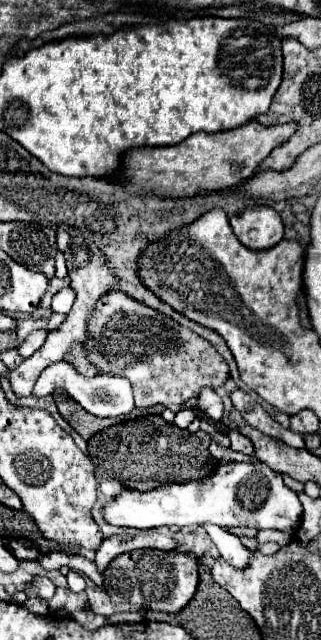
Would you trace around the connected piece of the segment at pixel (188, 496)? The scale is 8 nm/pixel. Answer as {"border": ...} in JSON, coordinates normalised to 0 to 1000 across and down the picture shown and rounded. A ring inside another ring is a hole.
{"border":[[[685,723],[660,742],[623,752],[492,758],[455,770],[386,764],[318,802],[343,820],[368,823],[467,827],[505,820],[592,823],[660,817],[698,827],[785,823],[922,836],[941,814],[941,786],[928,773],[879,755],[879,742],[822,723]]]}

